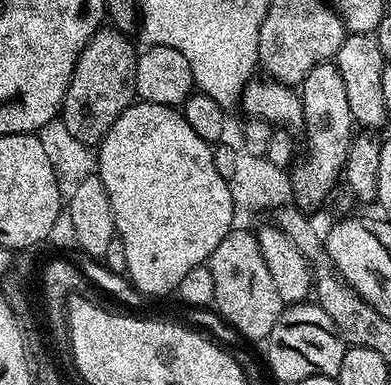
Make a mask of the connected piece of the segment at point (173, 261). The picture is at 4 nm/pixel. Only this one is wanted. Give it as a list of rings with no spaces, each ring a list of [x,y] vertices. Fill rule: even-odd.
[[[135,102],[112,122],[108,134],[96,148],[96,175],[112,202],[116,239],[124,242],[128,258],[126,276],[143,297],[177,293],[184,274],[206,264],[212,250],[229,234],[233,224],[233,200],[227,177],[214,161],[215,150],[200,138],[177,107]]]

